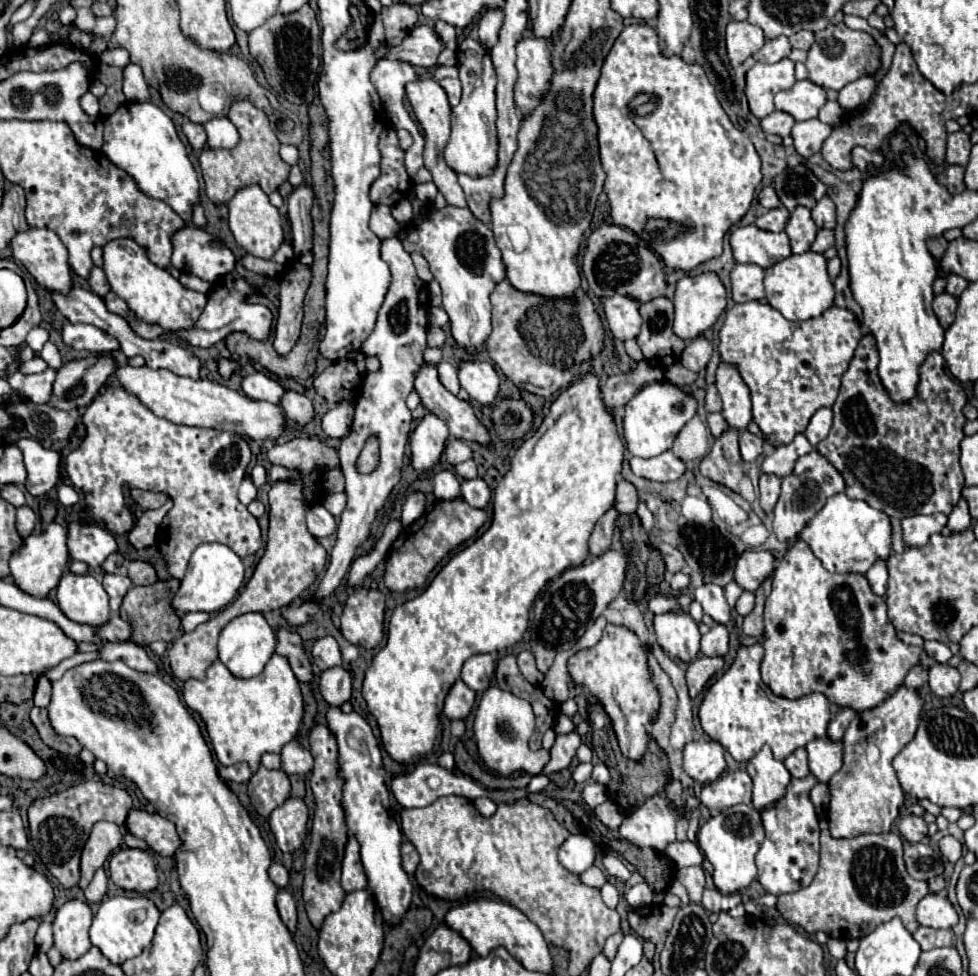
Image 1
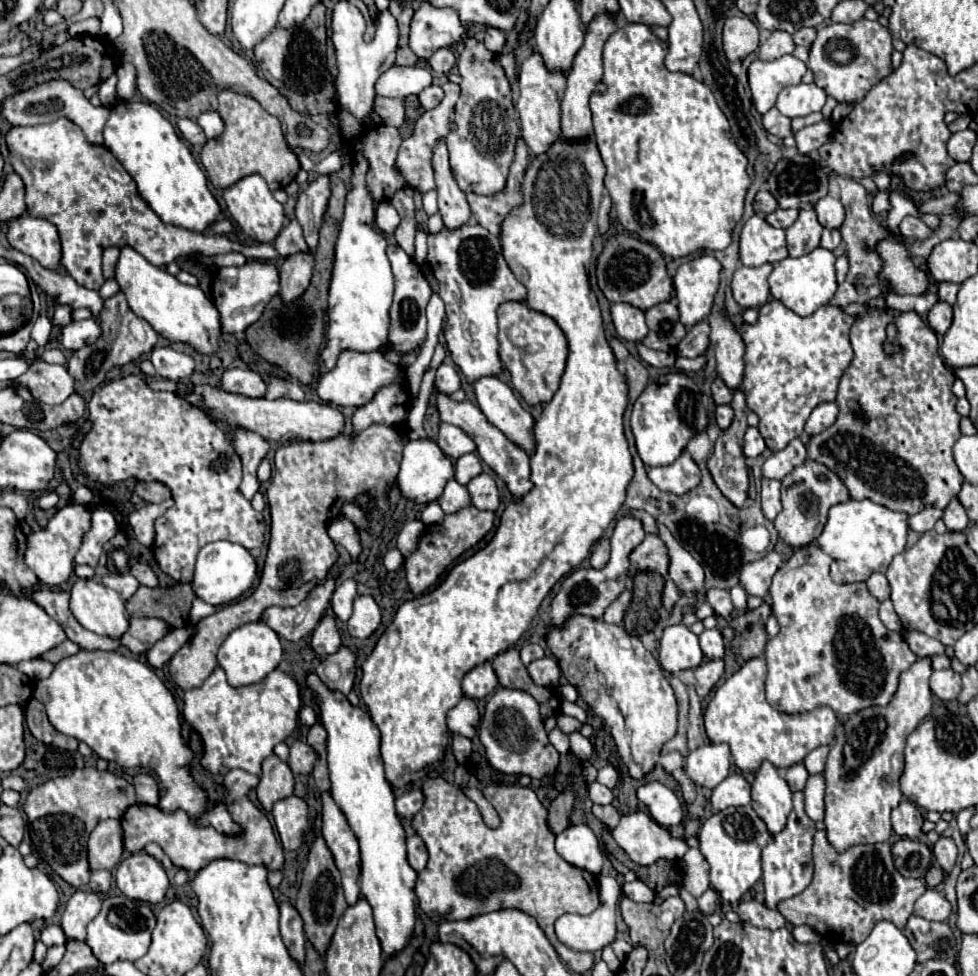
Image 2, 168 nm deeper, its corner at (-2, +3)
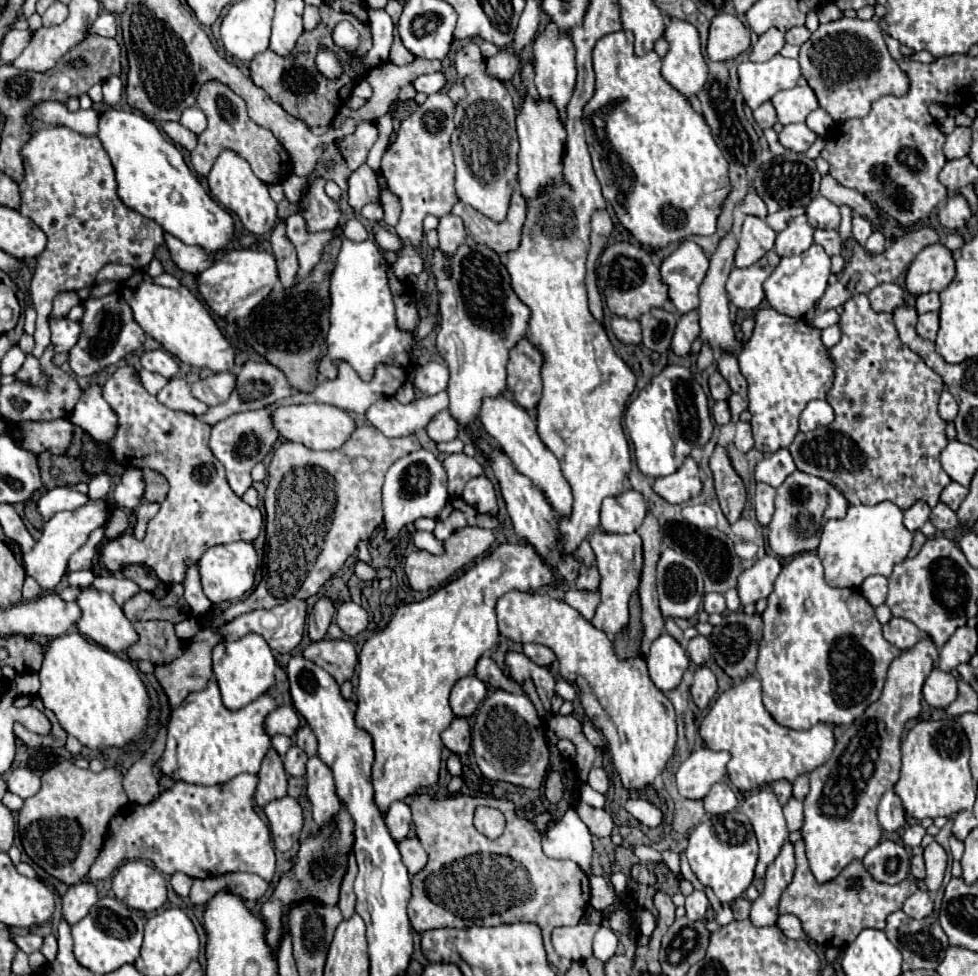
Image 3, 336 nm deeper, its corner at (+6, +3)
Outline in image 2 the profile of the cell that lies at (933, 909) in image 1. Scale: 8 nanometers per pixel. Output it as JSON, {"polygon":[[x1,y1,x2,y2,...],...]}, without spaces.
{"polygon":[[927,889,917,901,915,901,915,915,923,917,927,921,947,921,951,915,951,905,945,899,943,893,935,889]]}

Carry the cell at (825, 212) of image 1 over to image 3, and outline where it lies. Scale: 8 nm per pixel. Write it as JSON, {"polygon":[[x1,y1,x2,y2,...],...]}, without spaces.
{"polygon":[[817,195,807,205,807,219,809,225,815,229,837,229,841,221,839,207,833,205,829,199,823,199,823,195]]}

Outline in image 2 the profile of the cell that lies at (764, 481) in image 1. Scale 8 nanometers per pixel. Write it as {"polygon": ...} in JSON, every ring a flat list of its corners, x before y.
{"polygon":[[761,479,761,503,763,503,763,513,767,519,775,519,777,513,781,511,781,499,779,499,779,489,781,481,777,479]]}

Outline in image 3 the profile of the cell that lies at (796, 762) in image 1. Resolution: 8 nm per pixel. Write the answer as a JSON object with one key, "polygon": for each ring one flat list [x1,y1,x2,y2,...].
{"polygon":[[775,781,771,785,771,789,775,791,775,795,777,795,777,799,779,799,781,805,785,805,791,799,791,783,789,781]]}

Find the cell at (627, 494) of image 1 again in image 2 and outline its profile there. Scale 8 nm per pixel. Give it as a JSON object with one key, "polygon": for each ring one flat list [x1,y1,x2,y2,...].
{"polygon":[[631,509,631,517,633,517,633,519,639,519,639,521,641,521,641,525,643,525,645,533,658,534,658,528,657,525,655,525,655,519,653,519,651,515,647,515,647,511]]}

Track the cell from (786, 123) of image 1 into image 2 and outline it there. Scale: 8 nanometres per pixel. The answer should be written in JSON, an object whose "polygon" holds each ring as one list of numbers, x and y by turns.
{"polygon":[[769,109,765,115,763,115,763,127,771,133,771,135,777,135,781,139,785,137,791,137,793,131,791,131,791,119,787,115,783,115,779,109]]}

